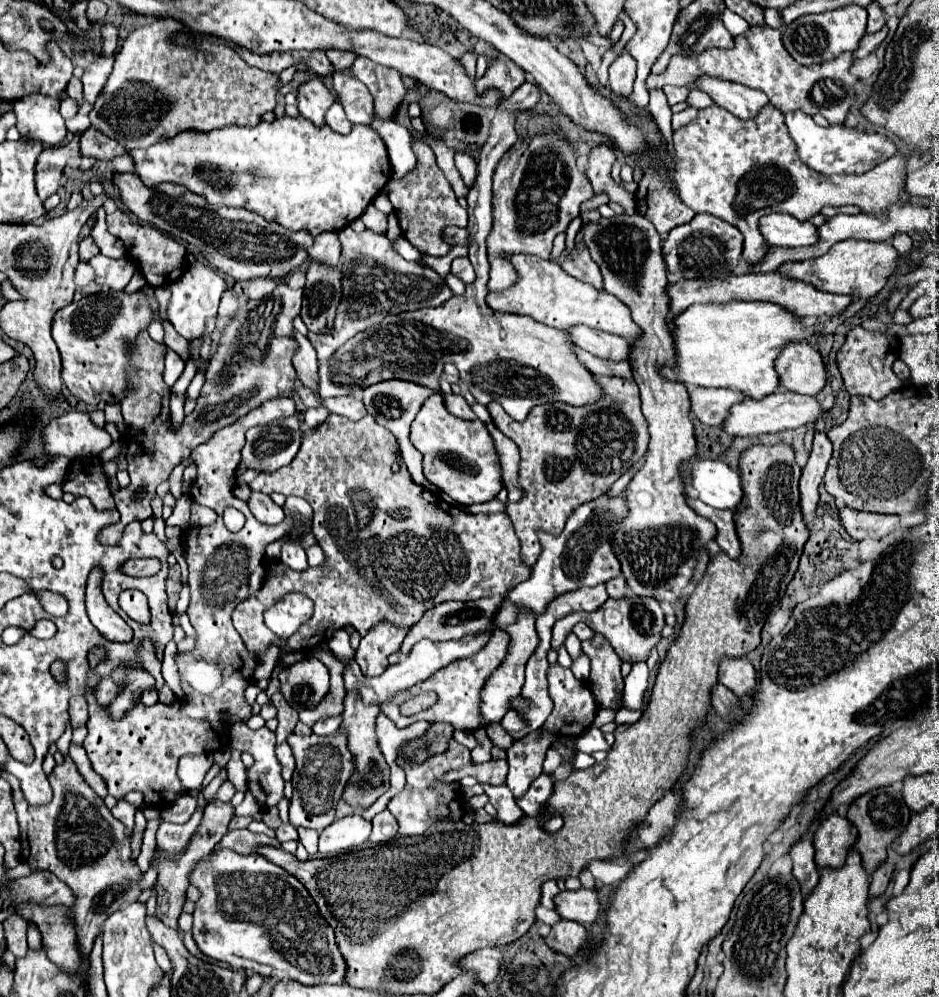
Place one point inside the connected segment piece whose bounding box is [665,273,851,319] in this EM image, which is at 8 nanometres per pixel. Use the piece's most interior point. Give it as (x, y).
(798, 297)

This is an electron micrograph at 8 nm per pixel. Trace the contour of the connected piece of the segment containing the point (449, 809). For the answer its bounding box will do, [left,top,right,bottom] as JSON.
[387,739,473,837]

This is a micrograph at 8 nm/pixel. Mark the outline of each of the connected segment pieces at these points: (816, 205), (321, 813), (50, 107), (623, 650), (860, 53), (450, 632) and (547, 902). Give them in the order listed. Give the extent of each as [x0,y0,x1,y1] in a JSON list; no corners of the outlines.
[[673,105,911,269],[287,729,353,831],[13,93,67,147],[551,595,665,677],[855,27,887,57],[399,597,503,655],[541,881,559,910]]

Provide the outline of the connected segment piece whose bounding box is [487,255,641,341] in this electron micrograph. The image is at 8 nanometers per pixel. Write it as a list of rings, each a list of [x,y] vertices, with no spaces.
[[[515,255],[511,257],[519,281],[501,291],[501,293],[491,293],[487,295],[487,303],[491,309],[497,311],[507,311],[507,313],[517,313],[517,315],[527,315],[533,317],[539,323],[551,325],[555,329],[569,329],[573,325],[589,325],[593,329],[601,329],[605,333],[613,333],[619,337],[629,337],[631,341],[635,335],[641,335],[641,327],[633,323],[629,307],[621,303],[615,295],[609,295],[605,291],[595,291],[595,287],[589,287],[587,283],[581,283],[567,275],[559,263],[543,261],[533,255]]]

